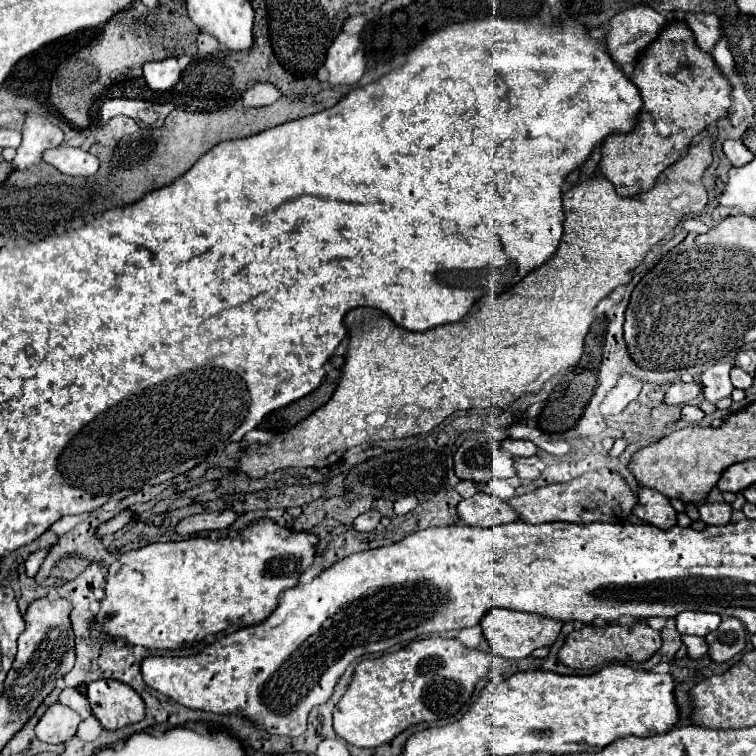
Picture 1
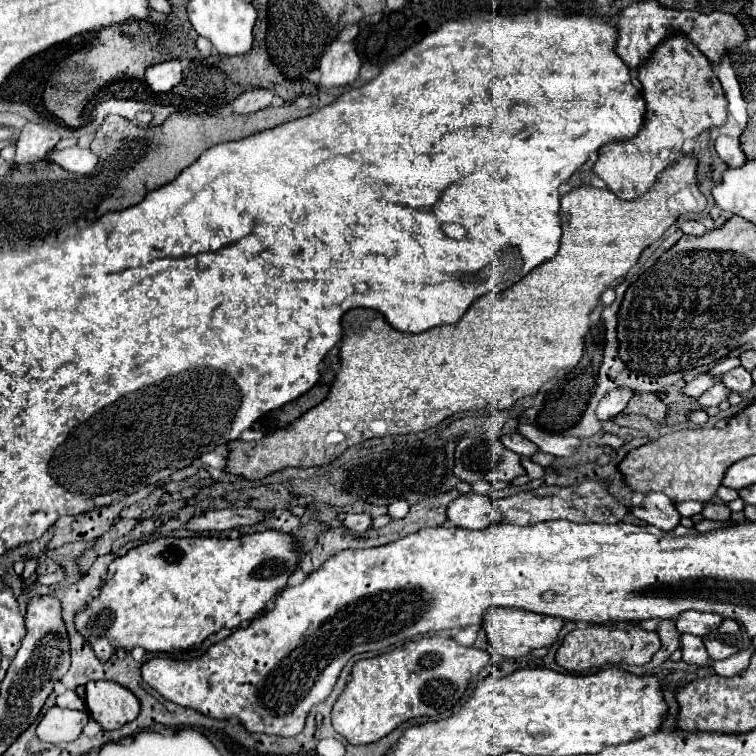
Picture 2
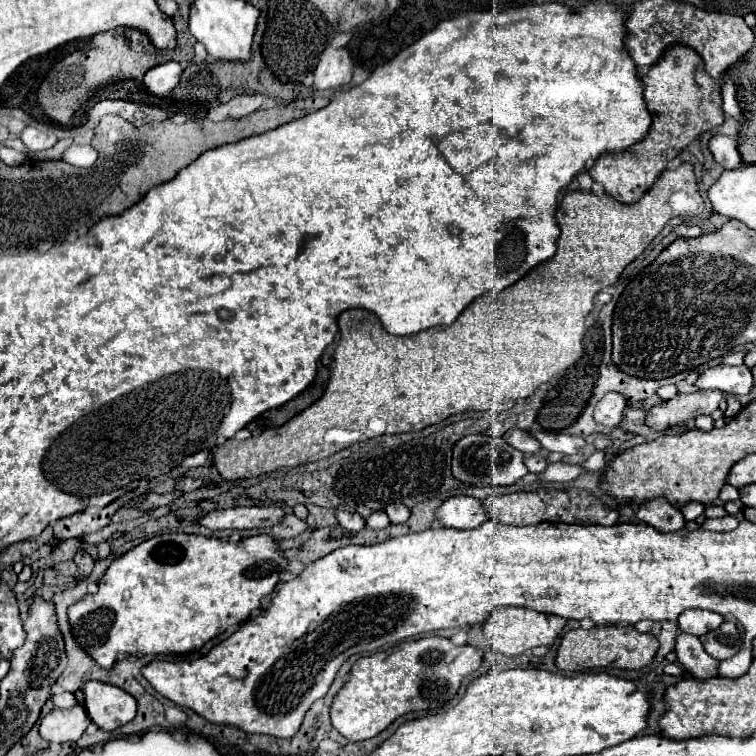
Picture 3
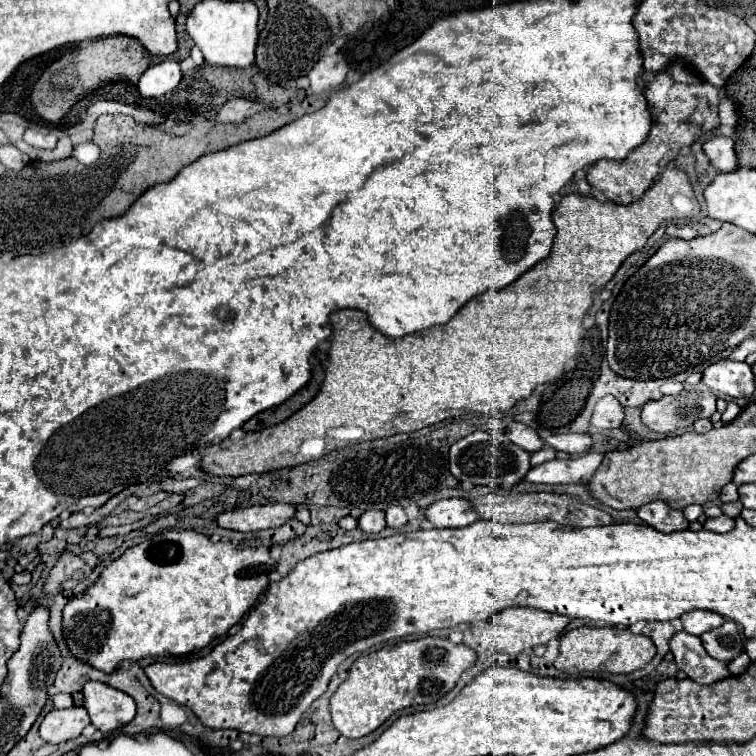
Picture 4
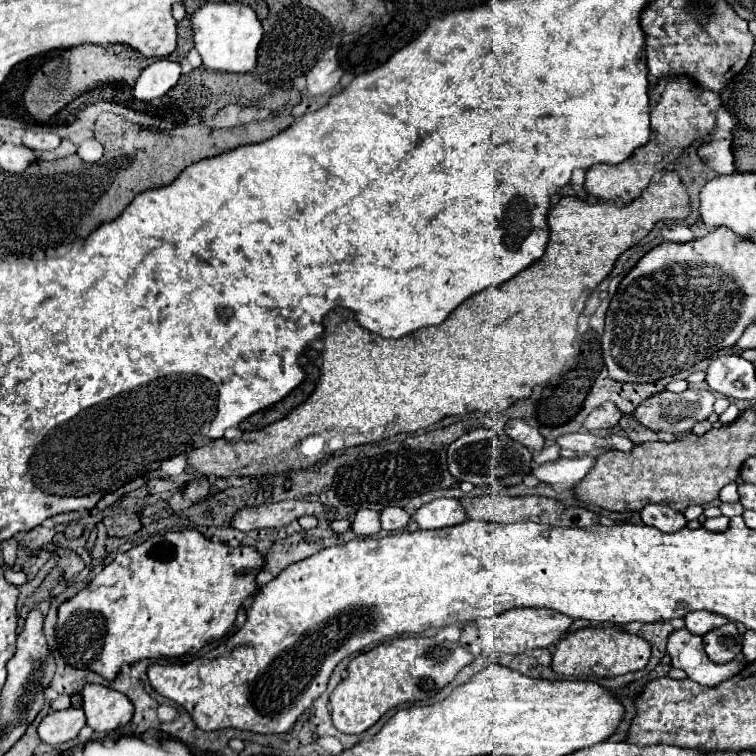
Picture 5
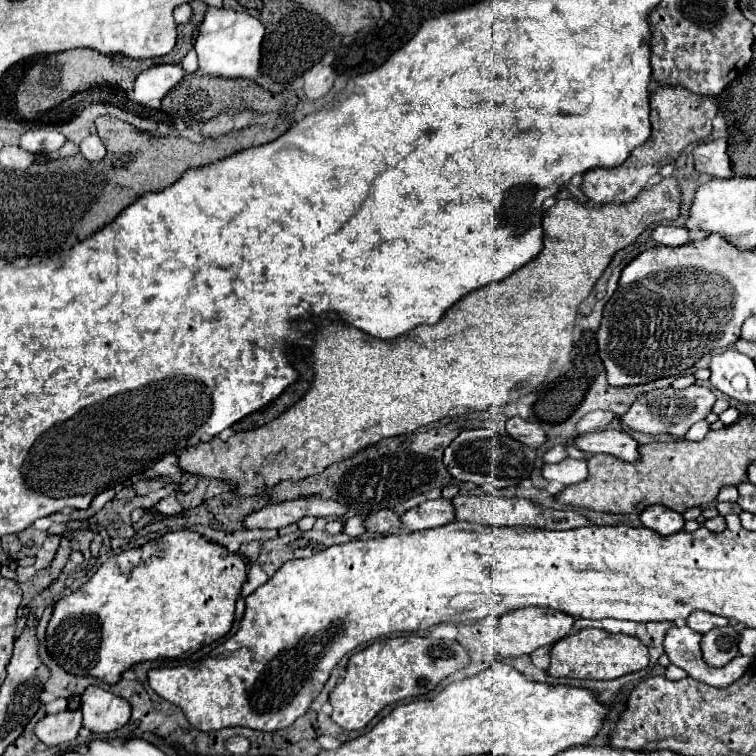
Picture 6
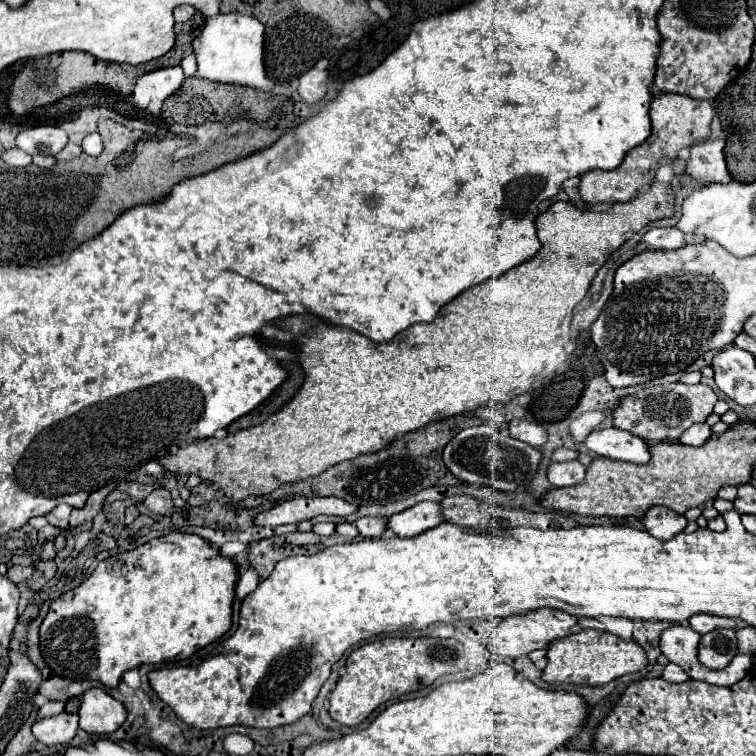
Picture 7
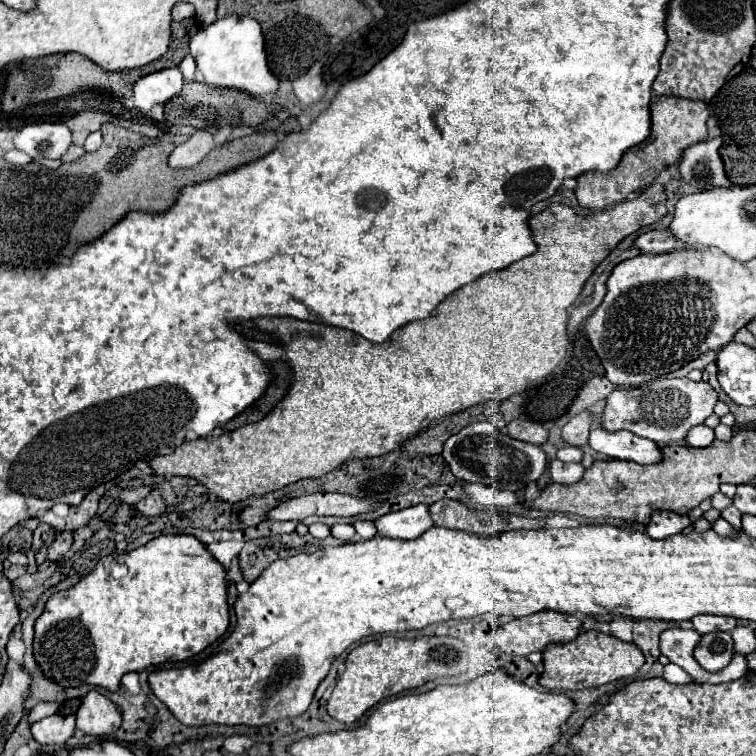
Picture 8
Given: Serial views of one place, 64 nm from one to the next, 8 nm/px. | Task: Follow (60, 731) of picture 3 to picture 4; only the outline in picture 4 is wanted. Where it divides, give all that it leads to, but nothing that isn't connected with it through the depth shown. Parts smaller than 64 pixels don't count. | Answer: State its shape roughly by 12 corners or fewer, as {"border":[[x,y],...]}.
{"border":[[84,708],[52,710],[40,724],[48,744],[78,738],[90,718]]}

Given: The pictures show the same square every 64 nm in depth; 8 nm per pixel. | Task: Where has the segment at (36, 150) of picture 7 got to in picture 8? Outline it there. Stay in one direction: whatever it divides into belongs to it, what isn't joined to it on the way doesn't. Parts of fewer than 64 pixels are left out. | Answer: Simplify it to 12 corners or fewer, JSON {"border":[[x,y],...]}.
{"border":[[28,124],[14,146],[34,160],[60,158],[72,144],[64,124]]}

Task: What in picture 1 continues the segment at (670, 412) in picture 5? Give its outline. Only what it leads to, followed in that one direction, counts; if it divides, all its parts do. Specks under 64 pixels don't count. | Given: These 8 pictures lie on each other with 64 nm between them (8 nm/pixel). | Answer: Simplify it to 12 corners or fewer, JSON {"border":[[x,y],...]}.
{"border":[[718,362],[701,374],[710,402],[732,394],[732,364]]}

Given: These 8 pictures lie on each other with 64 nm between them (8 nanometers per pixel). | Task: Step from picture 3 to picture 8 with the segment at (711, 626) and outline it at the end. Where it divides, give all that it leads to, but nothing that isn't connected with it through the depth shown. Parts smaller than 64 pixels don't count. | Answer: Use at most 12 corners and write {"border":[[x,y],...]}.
{"border":[[694,616],[694,630],[708,634],[732,632],[736,620],[728,616]]}

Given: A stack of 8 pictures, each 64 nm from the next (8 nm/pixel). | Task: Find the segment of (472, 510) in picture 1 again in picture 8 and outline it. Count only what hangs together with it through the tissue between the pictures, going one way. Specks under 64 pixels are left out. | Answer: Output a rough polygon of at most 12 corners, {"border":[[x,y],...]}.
{"border":[[428,504],[390,512],[378,534],[412,540],[432,528]]}

